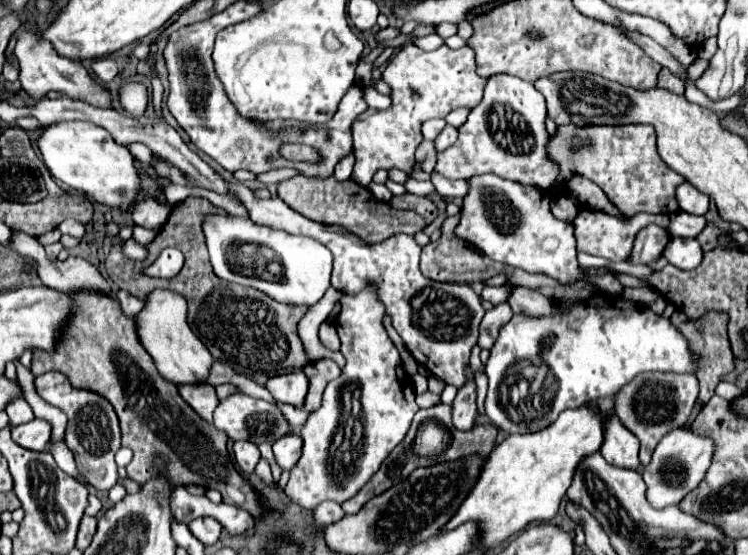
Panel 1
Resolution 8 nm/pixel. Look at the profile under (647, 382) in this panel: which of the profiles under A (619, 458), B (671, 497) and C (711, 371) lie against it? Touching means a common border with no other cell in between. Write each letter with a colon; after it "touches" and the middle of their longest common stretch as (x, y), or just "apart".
A: touches (633, 435)
B: touches (658, 443)
C: touches (697, 385)

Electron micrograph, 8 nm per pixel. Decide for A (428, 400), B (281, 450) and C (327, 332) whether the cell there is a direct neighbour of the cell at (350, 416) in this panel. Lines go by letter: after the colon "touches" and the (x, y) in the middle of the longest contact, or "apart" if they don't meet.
A: touches (416, 402)
B: touches (301, 451)
C: touches (337, 335)

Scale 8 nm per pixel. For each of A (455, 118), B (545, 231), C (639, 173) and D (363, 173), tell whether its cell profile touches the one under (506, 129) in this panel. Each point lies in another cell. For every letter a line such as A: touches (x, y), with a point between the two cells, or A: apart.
A: touches (464, 121)
B: touches (510, 180)
C: touches (552, 162)
D: touches (482, 95)

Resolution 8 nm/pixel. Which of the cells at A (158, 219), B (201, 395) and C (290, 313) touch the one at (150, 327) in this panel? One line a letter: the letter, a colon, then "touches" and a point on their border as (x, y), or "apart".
A: apart
B: touches (191, 382)
C: touches (187, 316)

